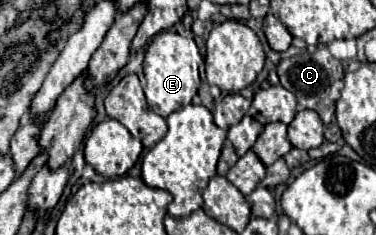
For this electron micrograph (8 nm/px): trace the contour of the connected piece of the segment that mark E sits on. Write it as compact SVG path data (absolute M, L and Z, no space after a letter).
M170 31L158 33L150 41L146 49L146 57L144 57L144 77L148 81L146 99L148 99L150 108L160 113L162 117L168 117L170 113L188 105L200 85L200 75L198 75L200 63L202 63L202 55L194 39L188 39L178 33L170 33Z

